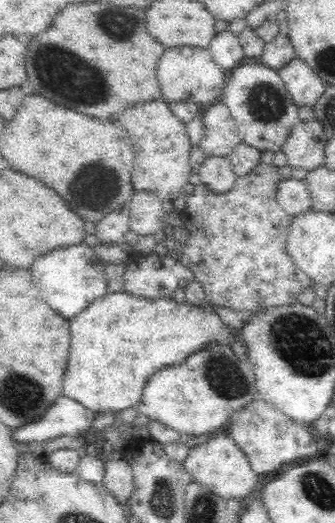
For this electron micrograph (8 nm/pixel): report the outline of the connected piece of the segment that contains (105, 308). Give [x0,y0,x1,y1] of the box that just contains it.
[63,290,243,413]

